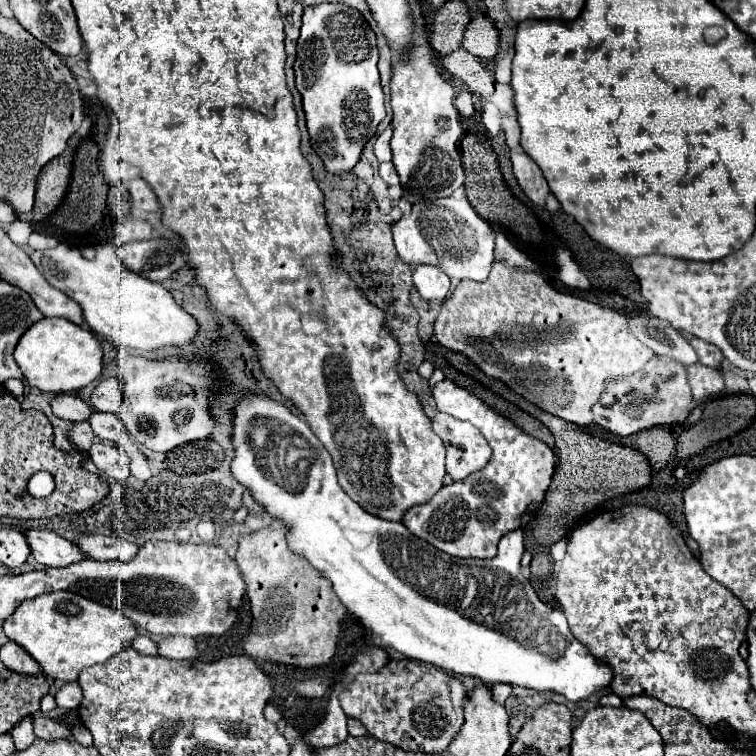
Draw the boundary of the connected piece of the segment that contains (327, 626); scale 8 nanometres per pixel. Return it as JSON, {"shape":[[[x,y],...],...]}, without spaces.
{"shape":[[[273,525],[273,527],[263,527],[239,541],[235,561],[245,581],[245,591],[247,591],[247,599],[251,603],[251,615],[253,615],[249,633],[243,637],[243,651],[251,659],[275,661],[275,663],[285,663],[293,667],[305,667],[305,669],[321,667],[321,665],[327,665],[337,651],[341,621],[345,619],[347,611],[339,603],[339,597],[333,593],[331,583],[319,577],[319,573],[303,557],[293,555],[287,549],[287,543],[283,539],[285,539],[285,527]]]}

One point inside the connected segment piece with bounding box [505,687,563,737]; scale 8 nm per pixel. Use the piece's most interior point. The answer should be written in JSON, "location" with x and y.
{"location":[521,705]}

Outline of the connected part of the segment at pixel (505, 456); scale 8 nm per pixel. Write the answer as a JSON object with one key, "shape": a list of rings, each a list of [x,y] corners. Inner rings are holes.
{"shape":[[[451,379],[439,381],[433,387],[433,397],[441,413],[475,425],[493,449],[493,455],[483,471],[471,473],[463,481],[453,481],[441,487],[431,501],[409,509],[403,523],[411,533],[449,555],[463,559],[495,557],[499,539],[509,531],[525,527],[543,503],[545,491],[549,489],[555,471],[556,455],[541,439],[531,437],[511,419],[497,413],[481,397],[459,387]]]}

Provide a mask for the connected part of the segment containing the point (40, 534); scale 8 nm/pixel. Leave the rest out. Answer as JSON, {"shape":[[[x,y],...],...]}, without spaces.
{"shape":[[[29,531],[27,541],[35,561],[47,567],[67,567],[87,559],[87,555],[73,543],[53,531]]]}

